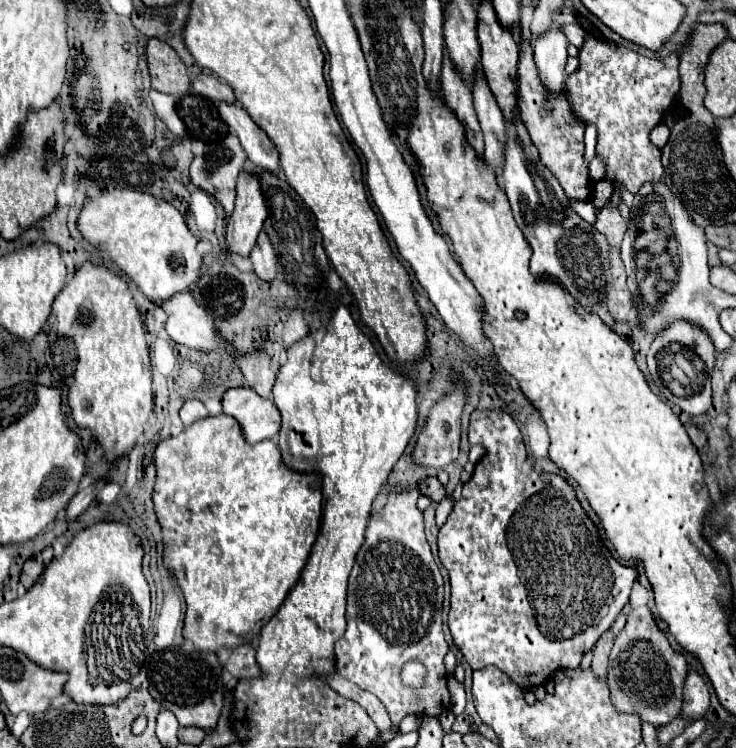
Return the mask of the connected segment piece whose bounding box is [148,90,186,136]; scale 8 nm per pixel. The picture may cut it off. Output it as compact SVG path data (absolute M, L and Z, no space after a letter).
M150 90L150 102L152 102L152 108L156 112L156 116L178 136L186 136L186 126L184 122L178 118L176 114L176 104L178 104L178 98L174 96L168 96L168 94L162 94L162 92L156 92L156 90Z

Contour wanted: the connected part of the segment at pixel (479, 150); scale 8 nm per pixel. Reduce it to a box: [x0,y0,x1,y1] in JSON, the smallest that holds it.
[440,54,484,162]

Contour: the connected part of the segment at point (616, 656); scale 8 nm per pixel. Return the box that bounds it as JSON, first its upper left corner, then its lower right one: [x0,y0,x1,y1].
[608,606,688,728]

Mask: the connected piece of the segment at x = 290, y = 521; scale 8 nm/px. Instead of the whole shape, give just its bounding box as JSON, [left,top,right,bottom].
[152,414,322,654]

